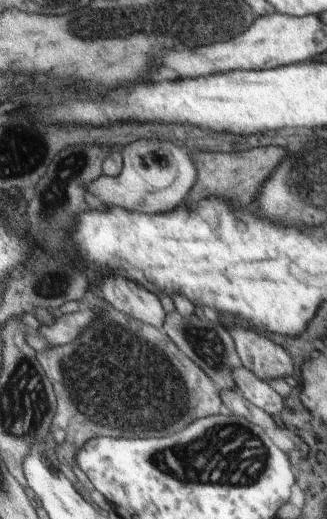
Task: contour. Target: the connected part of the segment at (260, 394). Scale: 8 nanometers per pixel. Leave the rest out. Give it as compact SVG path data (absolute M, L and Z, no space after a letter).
M240 365L232 371L236 390L249 400L267 412L270 416L276 416L285 407L283 398L270 386L267 380L261 379L252 370Z

